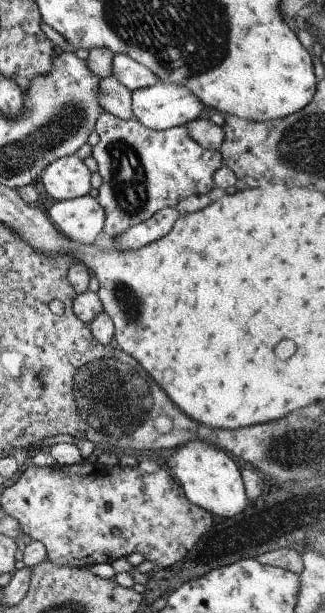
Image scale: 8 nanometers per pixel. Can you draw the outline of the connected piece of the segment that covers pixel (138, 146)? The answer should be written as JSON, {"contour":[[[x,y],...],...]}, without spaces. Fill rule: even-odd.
{"contour":[[[103,112],[94,126],[99,141],[91,149],[91,156],[97,162],[101,186],[97,189],[97,204],[104,212],[104,231],[112,239],[127,227],[142,223],[153,213],[165,207],[174,207],[190,195],[208,194],[214,187],[213,175],[220,169],[221,157],[218,152],[205,150],[193,140],[185,126],[165,130],[149,130],[134,118],[119,120]]]}

